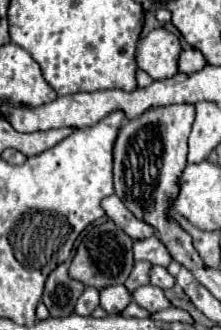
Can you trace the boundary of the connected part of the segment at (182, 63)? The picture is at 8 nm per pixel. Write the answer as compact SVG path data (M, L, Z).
M183 50L181 56L179 56L179 72L183 74L193 74L193 72L199 72L203 66L205 66L205 58L199 50Z

